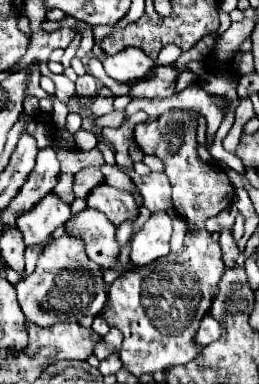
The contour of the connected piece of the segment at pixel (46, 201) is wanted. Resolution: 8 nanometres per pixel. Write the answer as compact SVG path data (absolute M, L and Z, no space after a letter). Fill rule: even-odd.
M58 194L44 196L28 212L16 218L16 226L22 230L26 246L46 244L48 236L62 226L70 216L70 204L66 204Z

